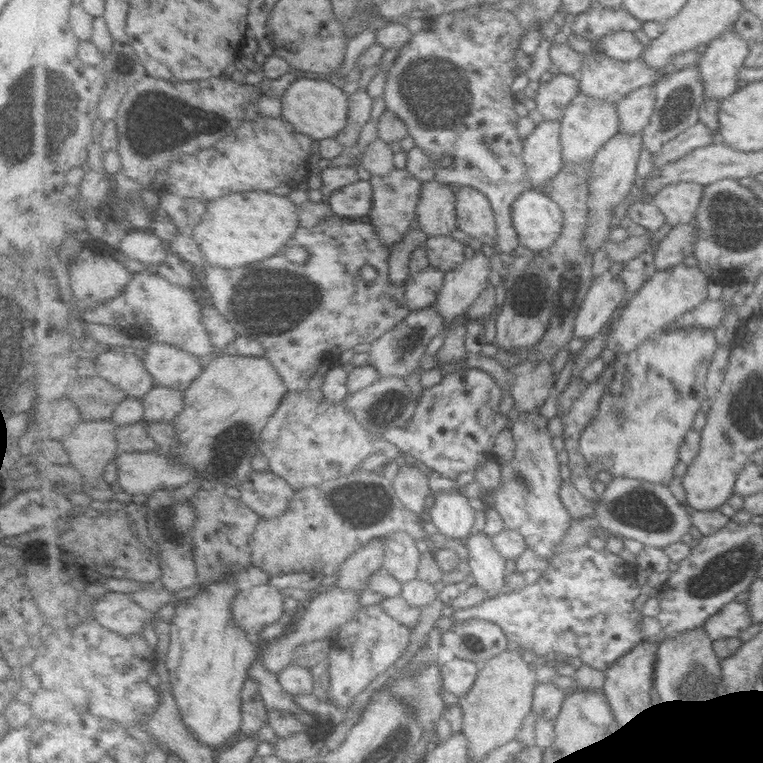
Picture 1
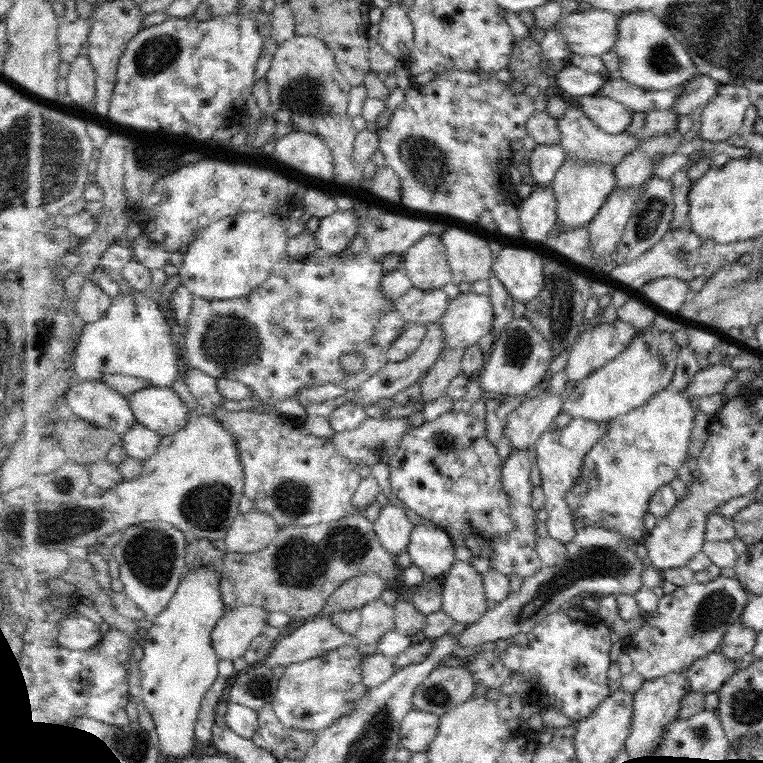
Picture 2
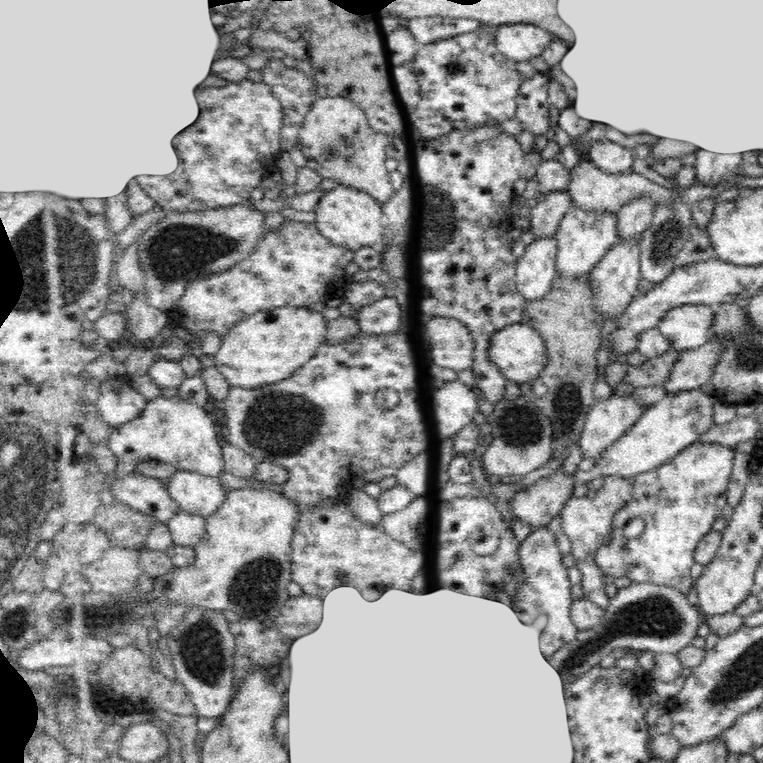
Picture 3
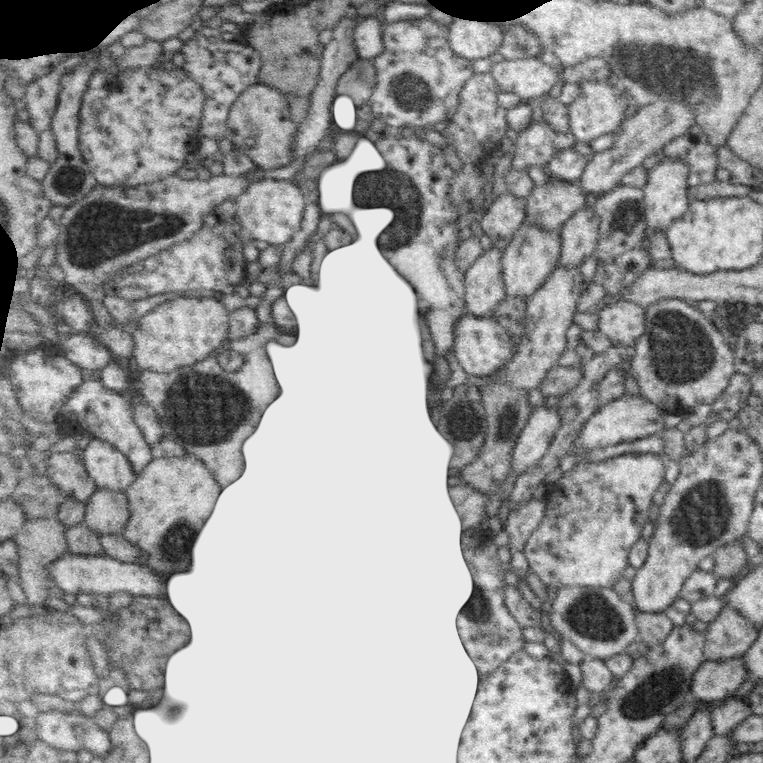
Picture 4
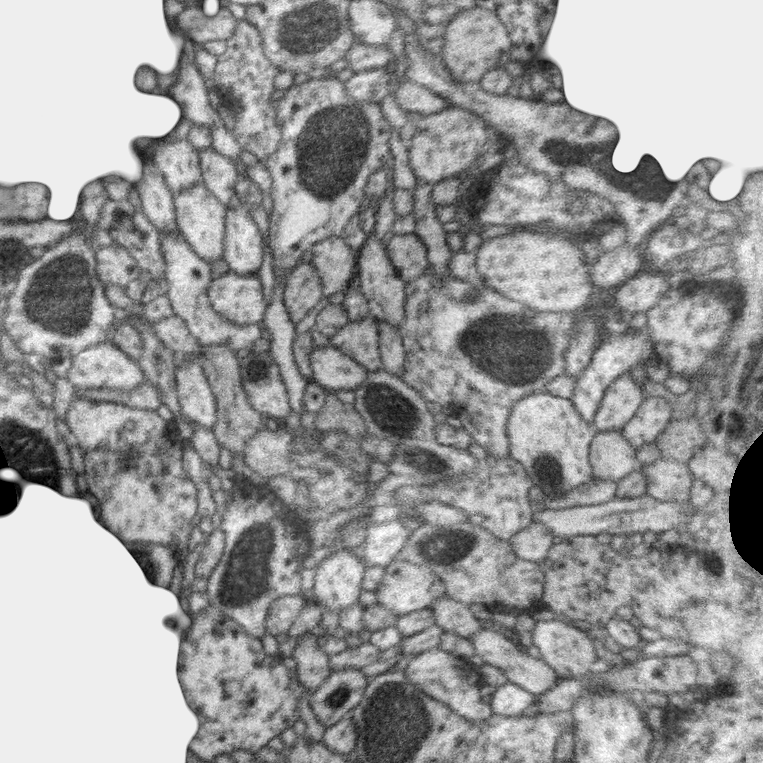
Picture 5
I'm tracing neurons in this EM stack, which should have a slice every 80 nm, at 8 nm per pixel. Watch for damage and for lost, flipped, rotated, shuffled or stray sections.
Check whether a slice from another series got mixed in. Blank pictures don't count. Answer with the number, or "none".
none

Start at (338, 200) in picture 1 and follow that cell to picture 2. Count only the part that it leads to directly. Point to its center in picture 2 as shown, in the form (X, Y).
(334, 234)

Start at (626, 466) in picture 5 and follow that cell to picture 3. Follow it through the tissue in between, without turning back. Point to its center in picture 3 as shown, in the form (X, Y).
(187, 529)

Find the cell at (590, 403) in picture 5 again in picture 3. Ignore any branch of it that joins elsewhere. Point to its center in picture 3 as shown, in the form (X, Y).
(170, 430)

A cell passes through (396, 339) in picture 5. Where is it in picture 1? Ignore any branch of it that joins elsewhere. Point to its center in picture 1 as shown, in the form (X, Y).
(401, 254)

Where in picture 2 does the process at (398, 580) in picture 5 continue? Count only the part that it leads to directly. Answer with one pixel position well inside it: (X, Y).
(378, 619)

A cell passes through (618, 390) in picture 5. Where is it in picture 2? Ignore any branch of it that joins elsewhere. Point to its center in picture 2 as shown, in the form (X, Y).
(164, 411)

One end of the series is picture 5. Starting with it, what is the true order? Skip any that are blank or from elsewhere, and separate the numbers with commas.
5, 4, 1, 3, 2

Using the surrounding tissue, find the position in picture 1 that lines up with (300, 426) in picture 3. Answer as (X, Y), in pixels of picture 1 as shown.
(287, 303)

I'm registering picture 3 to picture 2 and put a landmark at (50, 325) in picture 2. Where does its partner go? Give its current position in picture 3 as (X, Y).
(83, 427)

